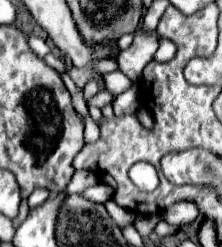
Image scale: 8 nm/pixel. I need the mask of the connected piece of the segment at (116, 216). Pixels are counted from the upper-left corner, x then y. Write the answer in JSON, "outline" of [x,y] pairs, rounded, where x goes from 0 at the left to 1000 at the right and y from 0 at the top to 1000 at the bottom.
{"outline":[[[486,810],[477,826],[477,850],[486,850],[486,866],[505,874],[505,891],[532,907],[532,915],[559,915],[559,907],[595,907],[604,899],[604,858],[595,850],[577,850],[577,842],[541,842],[514,810]]]}

